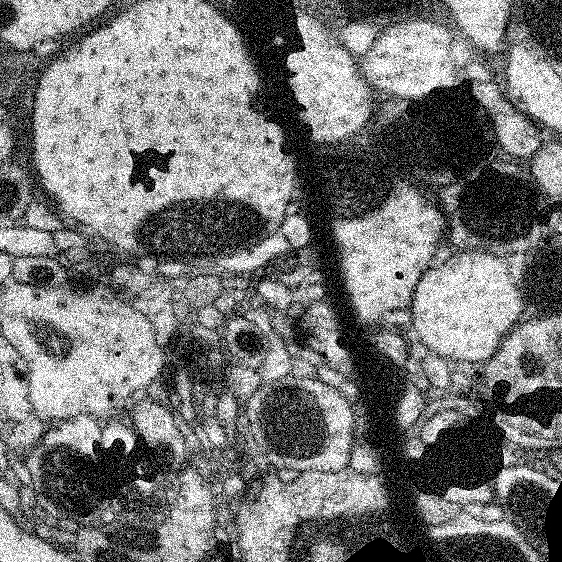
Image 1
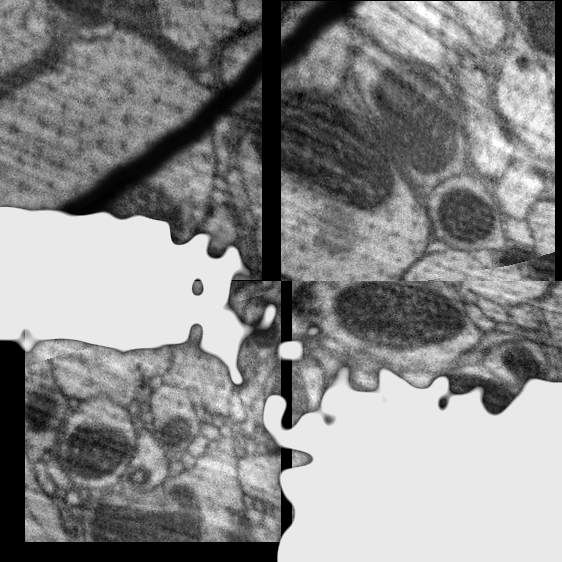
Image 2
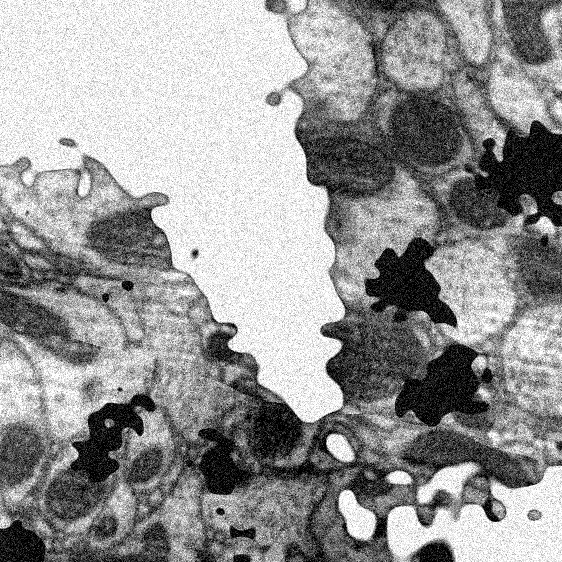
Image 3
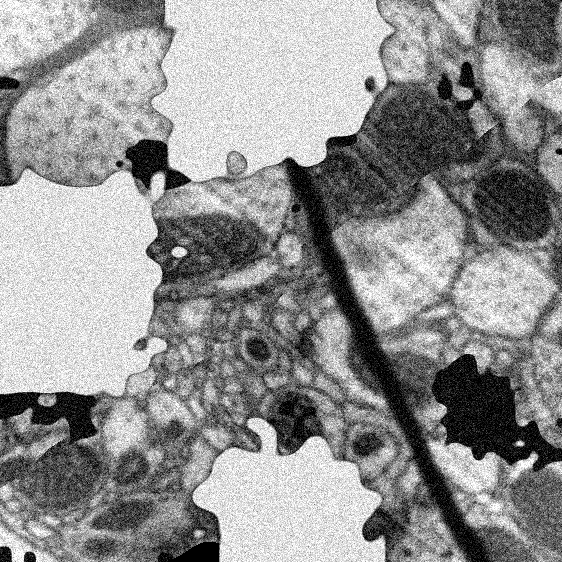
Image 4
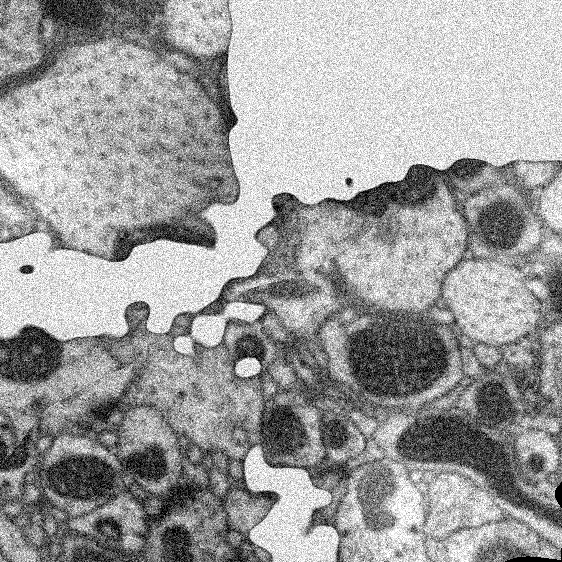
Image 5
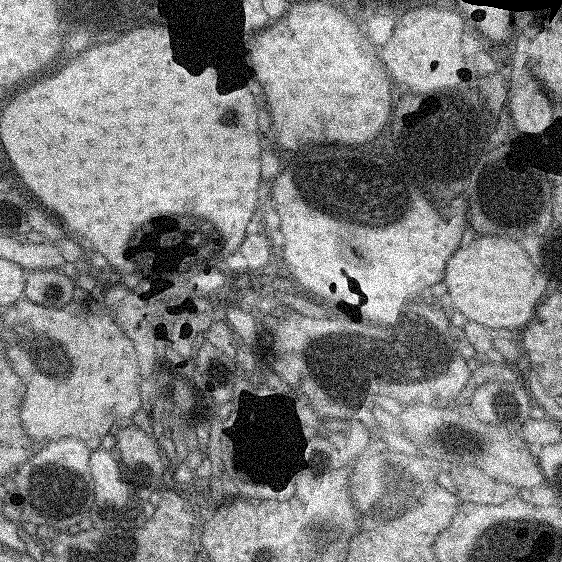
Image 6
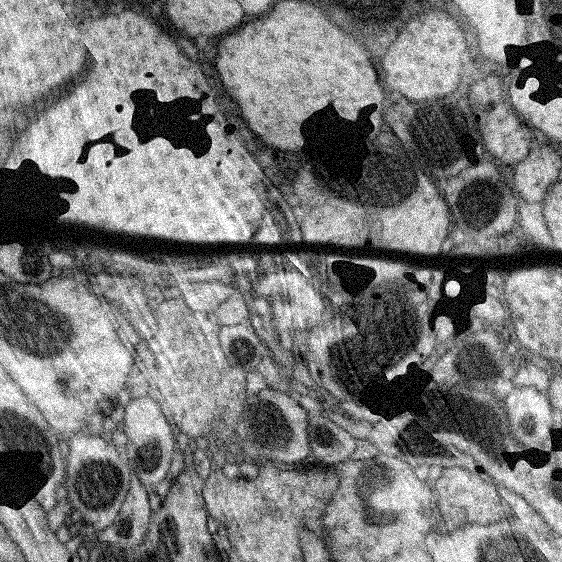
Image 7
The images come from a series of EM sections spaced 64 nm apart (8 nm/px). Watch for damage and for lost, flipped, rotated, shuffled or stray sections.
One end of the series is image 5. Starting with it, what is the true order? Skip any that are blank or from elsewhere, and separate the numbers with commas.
5, 7, 3, 2, 6, 1, 4

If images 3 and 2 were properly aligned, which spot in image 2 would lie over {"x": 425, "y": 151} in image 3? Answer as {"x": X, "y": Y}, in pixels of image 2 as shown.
{"x": 419, "y": 156}

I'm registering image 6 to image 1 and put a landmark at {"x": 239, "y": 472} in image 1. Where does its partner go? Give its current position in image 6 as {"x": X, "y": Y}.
{"x": 210, "y": 494}

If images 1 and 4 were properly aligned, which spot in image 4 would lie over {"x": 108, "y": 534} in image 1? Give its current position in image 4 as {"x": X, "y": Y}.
{"x": 97, "y": 520}

